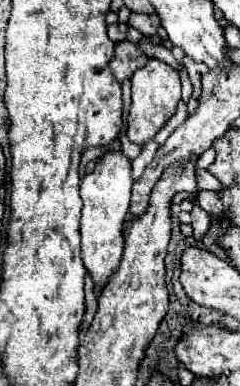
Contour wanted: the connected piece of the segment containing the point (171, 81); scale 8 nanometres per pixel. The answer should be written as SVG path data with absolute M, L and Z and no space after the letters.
M149 59L149 63L137 69L137 73L131 77L131 83L133 83L133 105L127 117L129 121L127 137L135 145L145 145L173 117L177 103L181 99L181 81L179 81L179 73L173 67L169 67L159 59Z

